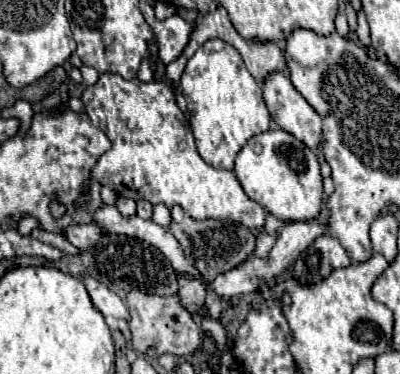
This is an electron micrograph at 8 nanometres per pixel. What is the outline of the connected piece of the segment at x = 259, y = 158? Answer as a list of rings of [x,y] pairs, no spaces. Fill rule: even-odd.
[[[281,128],[257,134],[243,146],[235,160],[235,176],[251,200],[285,222],[309,222],[321,212],[323,184],[319,160],[313,150]]]

